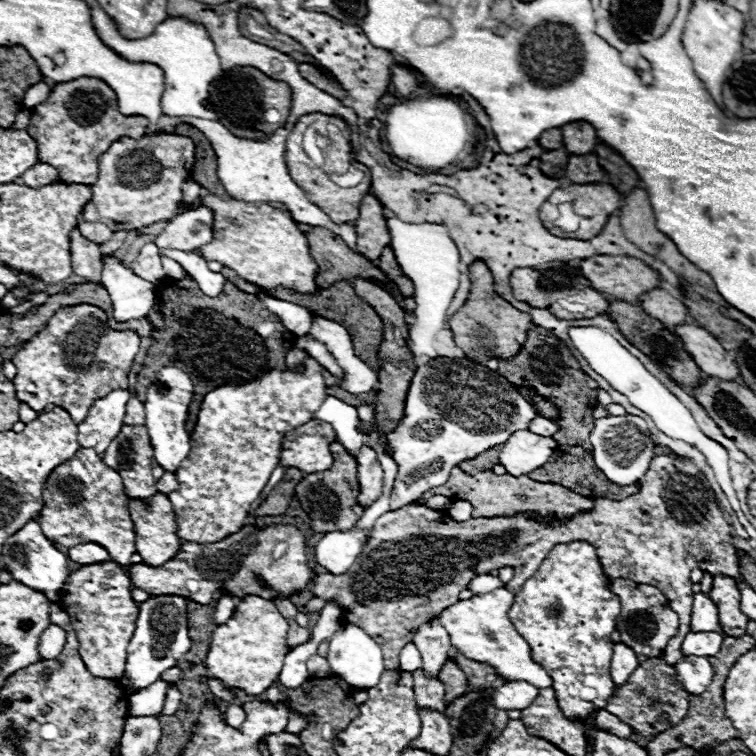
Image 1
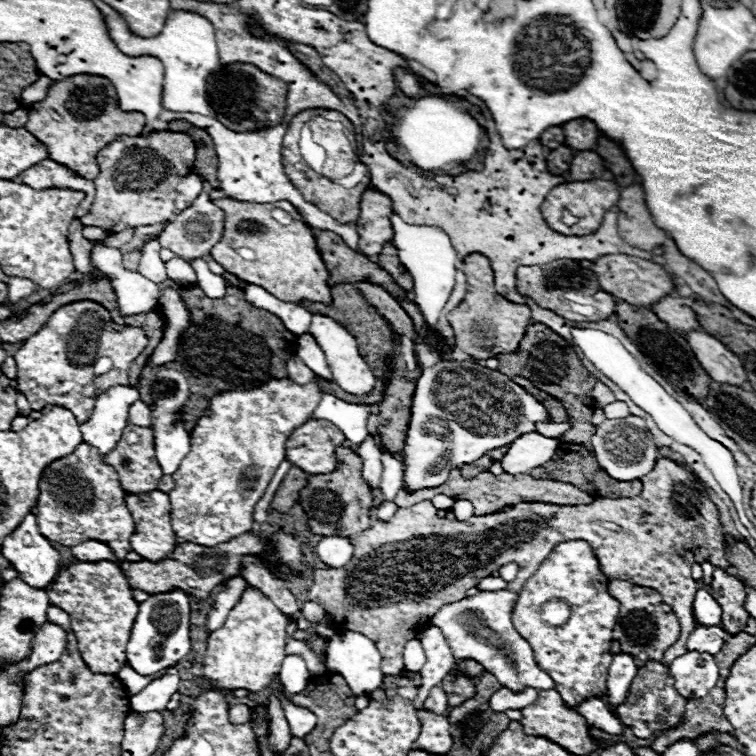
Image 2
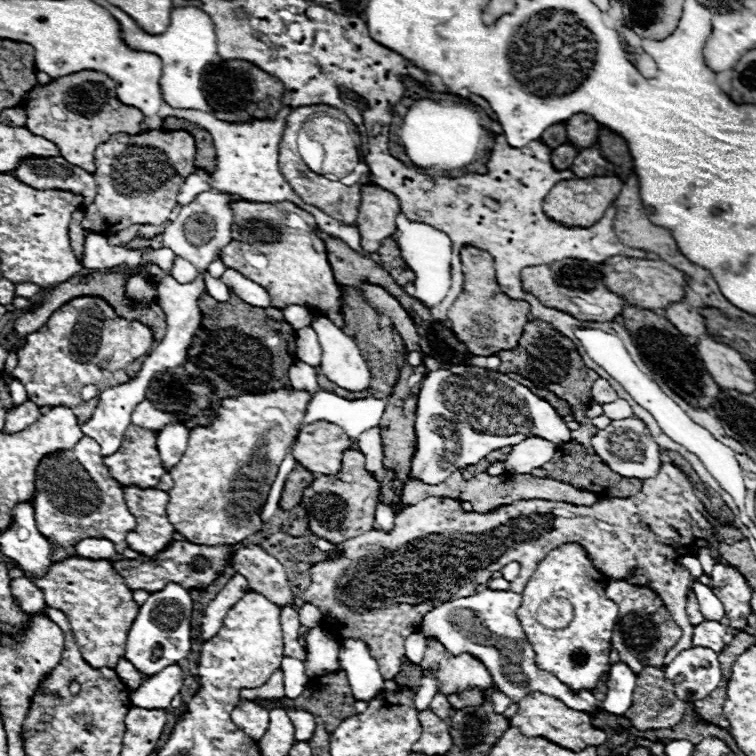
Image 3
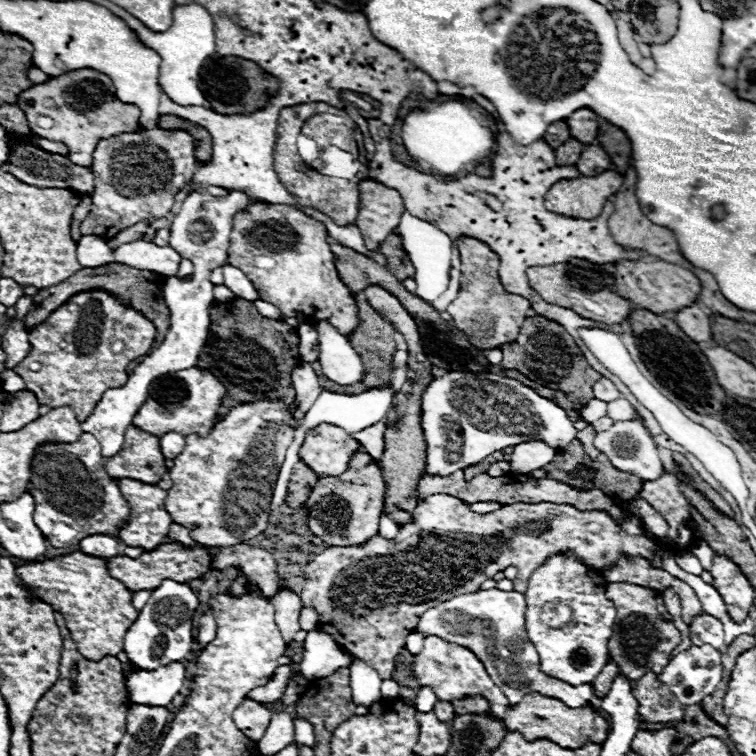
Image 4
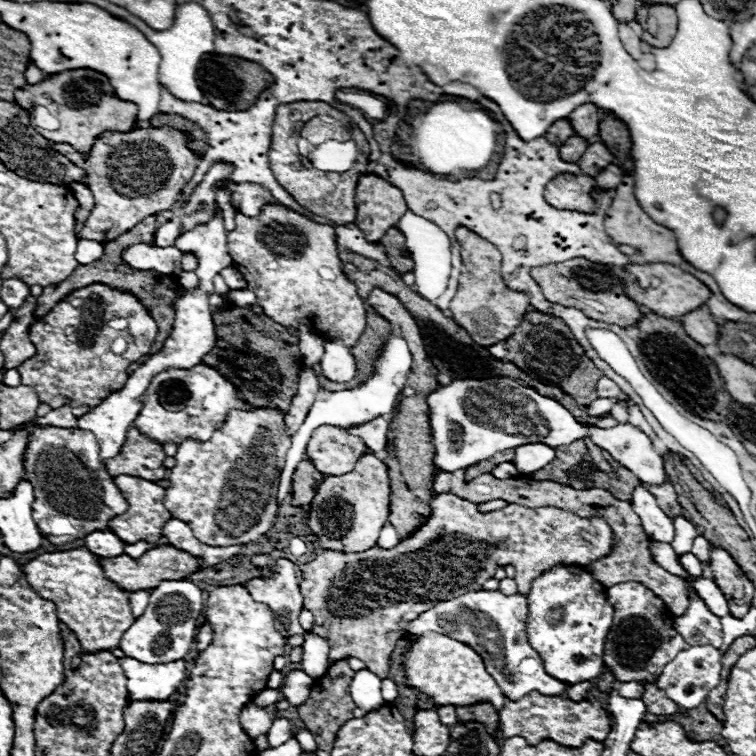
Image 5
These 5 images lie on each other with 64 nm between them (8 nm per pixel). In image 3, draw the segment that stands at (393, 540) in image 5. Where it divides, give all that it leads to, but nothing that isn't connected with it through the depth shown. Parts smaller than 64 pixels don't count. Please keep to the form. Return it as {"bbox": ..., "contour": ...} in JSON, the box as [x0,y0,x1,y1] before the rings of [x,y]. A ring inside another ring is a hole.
{"bbox":[375,503,396,532],"contour":[[[379,503],[375,514],[378,527],[386,532],[390,532],[394,527],[395,513],[396,509],[392,505]]]}

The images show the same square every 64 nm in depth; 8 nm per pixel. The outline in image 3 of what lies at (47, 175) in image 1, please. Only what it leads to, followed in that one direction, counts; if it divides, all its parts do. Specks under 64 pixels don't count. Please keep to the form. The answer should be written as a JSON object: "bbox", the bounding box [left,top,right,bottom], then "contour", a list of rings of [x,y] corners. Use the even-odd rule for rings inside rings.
{"bbox":[16,156,96,208],"contour":[[[60,156],[54,158],[24,158],[16,174],[20,182],[38,190],[70,190],[84,196],[84,206],[88,208],[96,196],[94,176],[80,166],[72,166]]]}

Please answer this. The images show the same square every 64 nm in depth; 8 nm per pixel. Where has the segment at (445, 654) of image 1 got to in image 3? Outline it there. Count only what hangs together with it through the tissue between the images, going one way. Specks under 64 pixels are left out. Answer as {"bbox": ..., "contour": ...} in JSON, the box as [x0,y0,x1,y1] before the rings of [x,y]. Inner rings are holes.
{"bbox":[414,676,436,710],"contour":[[[424,676],[420,688],[416,690],[416,696],[414,696],[416,710],[428,710],[434,696],[436,696],[436,680],[432,676]]]}

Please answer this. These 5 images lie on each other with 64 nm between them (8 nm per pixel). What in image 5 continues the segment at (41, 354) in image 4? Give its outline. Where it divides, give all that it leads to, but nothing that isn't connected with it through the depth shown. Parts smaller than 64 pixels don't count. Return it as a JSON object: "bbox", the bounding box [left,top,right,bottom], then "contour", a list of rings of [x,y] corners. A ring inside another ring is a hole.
{"bbox":[18,284,156,418],"contour":[[[104,284],[76,288],[66,298],[62,298],[44,318],[30,326],[30,340],[36,346],[36,356],[18,366],[20,380],[22,384],[36,390],[40,402],[52,408],[68,404],[74,416],[80,418],[96,408],[108,392],[112,394],[126,384],[126,368],[150,352],[156,334],[156,322],[134,294]],[[118,318],[128,320],[126,328],[110,326],[110,322]],[[118,336],[126,338],[128,342],[124,354],[114,354],[110,350],[110,344]]]}

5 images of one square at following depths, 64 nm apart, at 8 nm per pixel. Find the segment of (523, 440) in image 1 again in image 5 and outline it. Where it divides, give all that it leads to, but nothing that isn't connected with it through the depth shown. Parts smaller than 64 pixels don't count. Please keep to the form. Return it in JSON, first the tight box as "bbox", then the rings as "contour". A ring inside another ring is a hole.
{"bbox":[514,442,554,474],"contour":[[[540,442],[518,446],[514,456],[514,464],[520,470],[520,474],[532,474],[542,466],[550,464],[552,460],[554,460],[554,448]]]}

